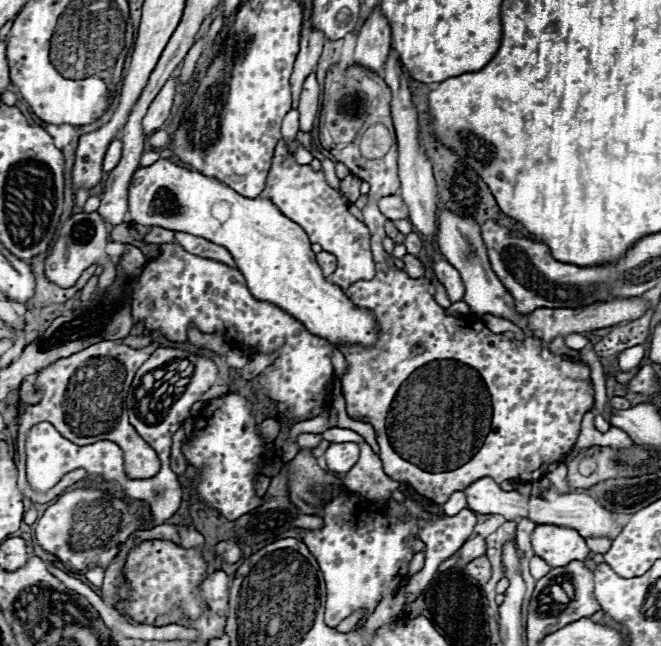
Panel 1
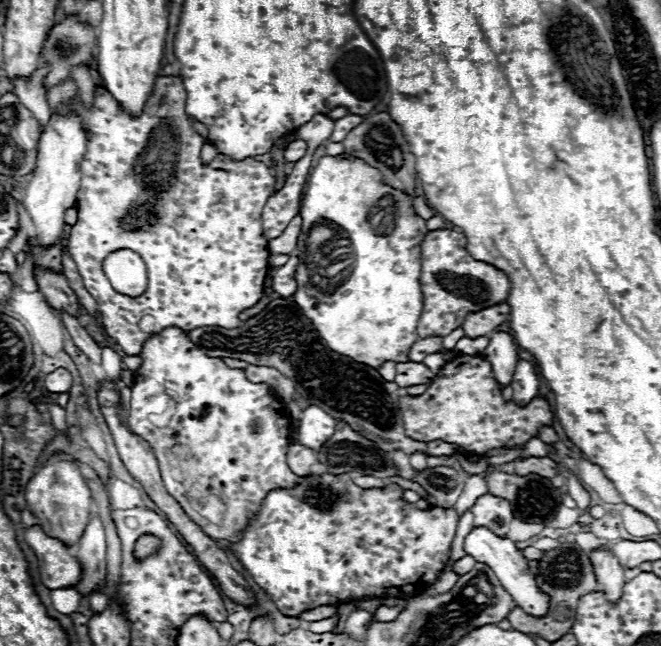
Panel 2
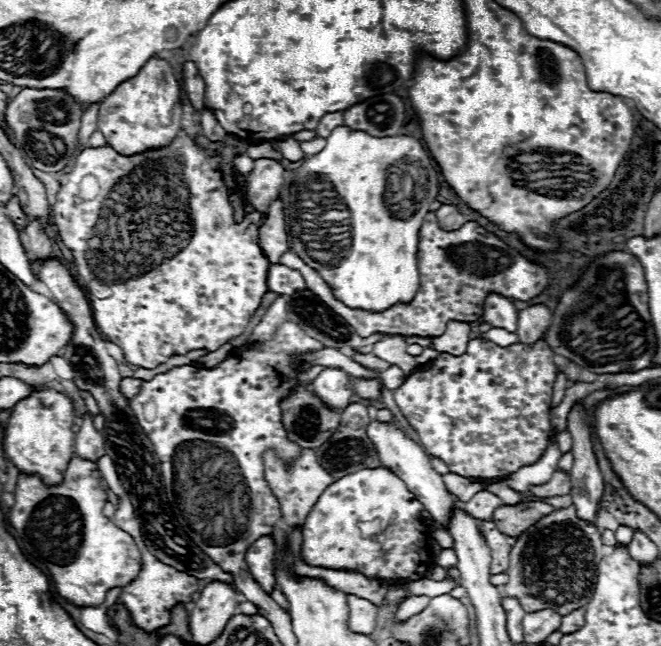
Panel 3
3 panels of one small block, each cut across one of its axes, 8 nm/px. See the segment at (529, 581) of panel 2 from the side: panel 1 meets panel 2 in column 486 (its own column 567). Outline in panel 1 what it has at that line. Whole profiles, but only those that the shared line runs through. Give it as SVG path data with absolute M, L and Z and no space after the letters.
M540 524L532 532L532 546L536 556L540 556L550 568L562 568L576 560L586 560L590 548L586 540L570 528Z

